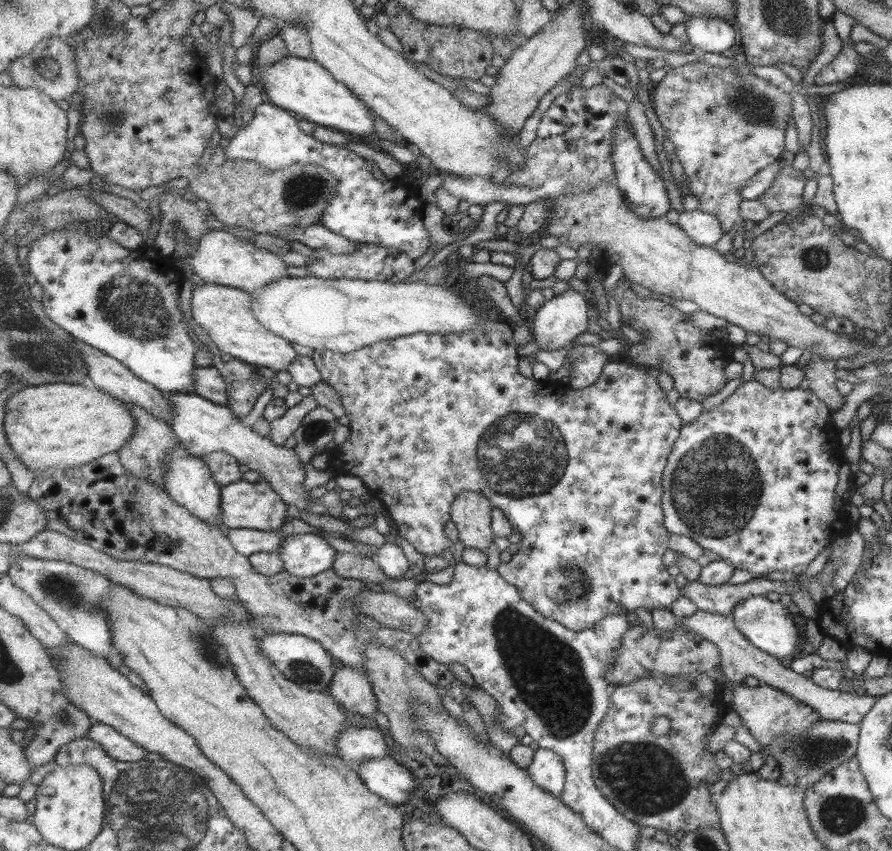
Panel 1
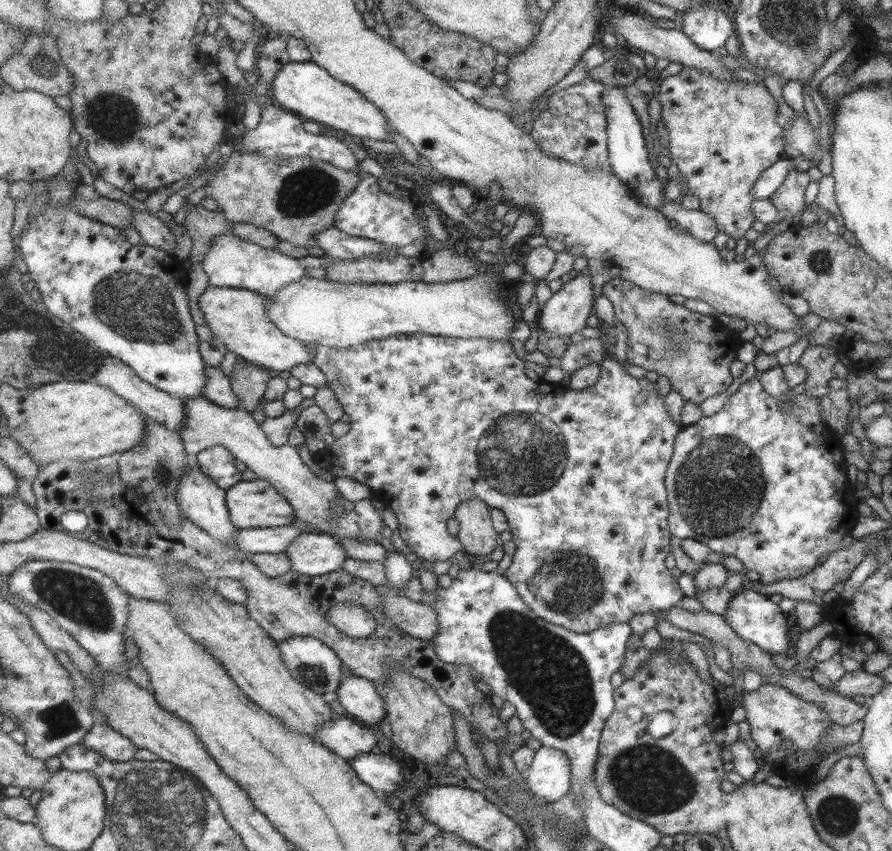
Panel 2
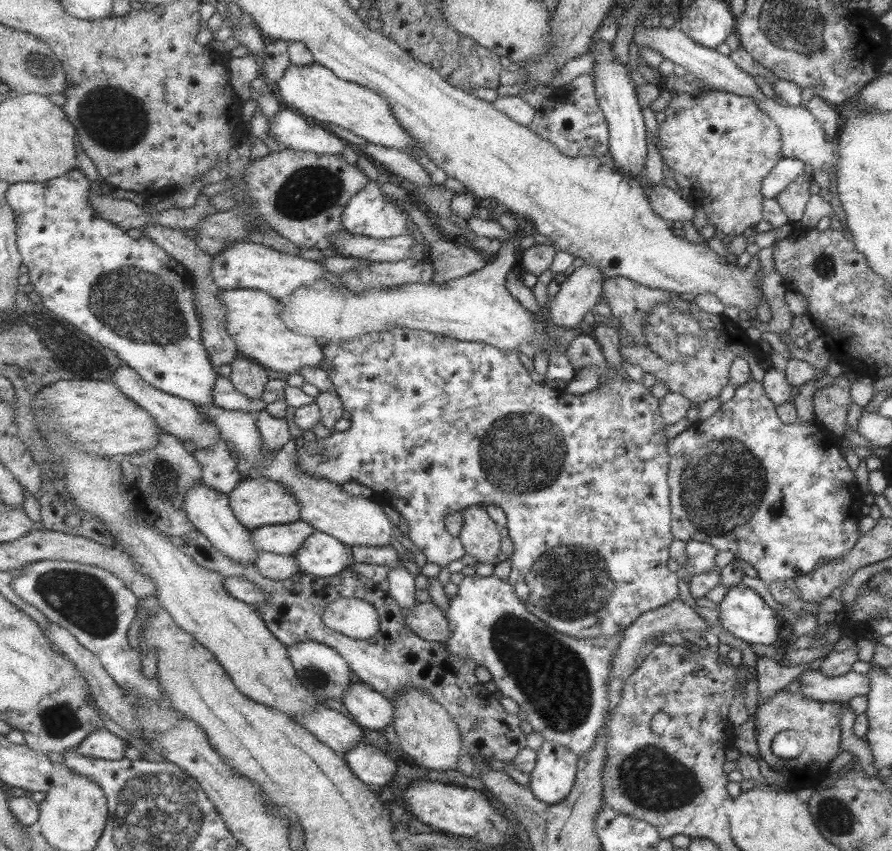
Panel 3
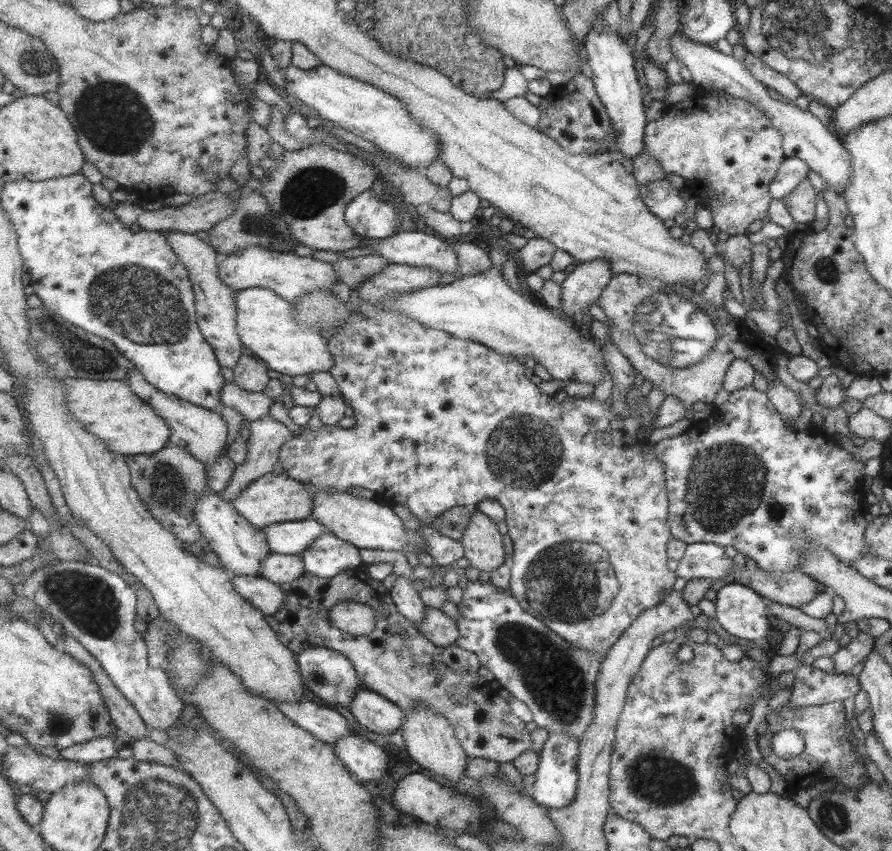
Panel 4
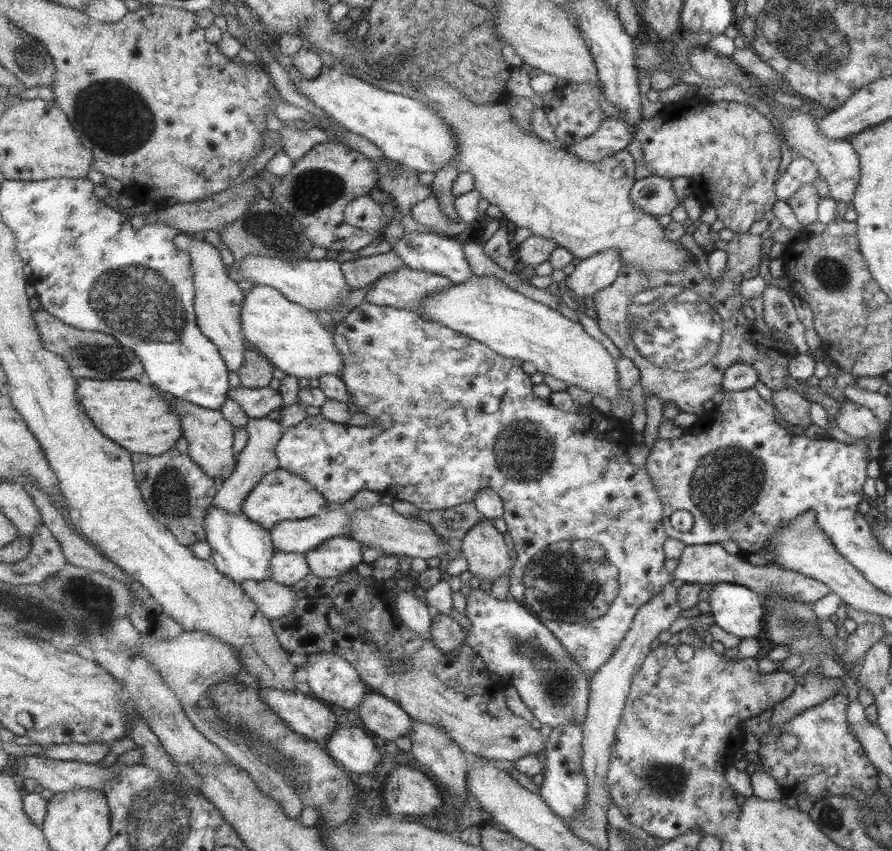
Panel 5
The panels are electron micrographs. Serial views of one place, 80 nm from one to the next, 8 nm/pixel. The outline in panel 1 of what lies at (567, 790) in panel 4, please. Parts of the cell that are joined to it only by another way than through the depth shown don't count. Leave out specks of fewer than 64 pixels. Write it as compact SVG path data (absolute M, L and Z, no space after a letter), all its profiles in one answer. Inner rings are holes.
M539 747L528 771L542 789L559 796L564 788L564 764L556 753Z

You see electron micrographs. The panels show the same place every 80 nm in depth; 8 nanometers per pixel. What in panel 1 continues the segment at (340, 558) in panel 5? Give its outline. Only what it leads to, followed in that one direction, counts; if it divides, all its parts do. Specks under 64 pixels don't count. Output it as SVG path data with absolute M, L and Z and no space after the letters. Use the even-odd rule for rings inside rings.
M303 533L289 535L281 541L278 553L284 562L284 570L292 573L293 576L311 578L320 575L322 572L333 568L335 553L337 550L325 540L323 536L315 533Z

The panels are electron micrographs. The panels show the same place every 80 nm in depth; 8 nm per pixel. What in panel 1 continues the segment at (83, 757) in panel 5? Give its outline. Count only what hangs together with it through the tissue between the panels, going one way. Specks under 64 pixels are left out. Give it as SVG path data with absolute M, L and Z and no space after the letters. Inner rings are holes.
M96 722L89 736L105 750L113 760L119 762L139 762L147 759L149 752L135 744L128 736L112 726Z

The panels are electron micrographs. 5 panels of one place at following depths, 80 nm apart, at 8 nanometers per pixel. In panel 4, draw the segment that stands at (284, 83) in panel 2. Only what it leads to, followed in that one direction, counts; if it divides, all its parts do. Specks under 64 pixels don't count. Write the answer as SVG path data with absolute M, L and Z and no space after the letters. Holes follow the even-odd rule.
M292 64L285 70L284 76L285 91L289 95L313 108L319 118L338 124L342 129L371 142L384 156L397 158L411 168L425 171L439 160L441 151L437 135L417 123L396 96L323 64L308 71Z

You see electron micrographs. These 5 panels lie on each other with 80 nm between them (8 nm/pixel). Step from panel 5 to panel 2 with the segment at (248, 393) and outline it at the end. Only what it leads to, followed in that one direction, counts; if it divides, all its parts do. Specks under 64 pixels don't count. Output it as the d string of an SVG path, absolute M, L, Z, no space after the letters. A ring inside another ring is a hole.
M207 367L206 375L204 396L223 408L239 409L240 404L232 387L231 376L223 374L220 367Z

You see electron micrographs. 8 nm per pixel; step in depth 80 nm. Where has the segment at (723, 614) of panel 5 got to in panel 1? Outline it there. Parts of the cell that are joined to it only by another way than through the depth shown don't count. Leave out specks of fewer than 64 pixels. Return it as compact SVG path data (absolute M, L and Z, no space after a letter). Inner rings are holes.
M763 595L750 596L743 600L743 603L739 603L735 606L735 609L731 610L731 620L733 620L733 626L735 630L743 636L755 649L761 650L761 652L771 656L775 659L791 658L791 654L797 649L799 644L799 634L797 634L797 628L789 616L789 612L785 608L781 608L779 601L769 601L763 598Z

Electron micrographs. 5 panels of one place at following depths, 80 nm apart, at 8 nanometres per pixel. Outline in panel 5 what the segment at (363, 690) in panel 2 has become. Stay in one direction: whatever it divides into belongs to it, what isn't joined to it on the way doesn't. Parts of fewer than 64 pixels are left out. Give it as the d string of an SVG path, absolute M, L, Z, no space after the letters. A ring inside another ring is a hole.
M374 691L364 696L358 716L367 730L373 730L385 740L397 740L401 736L410 739L410 732L414 730L415 720L400 704Z

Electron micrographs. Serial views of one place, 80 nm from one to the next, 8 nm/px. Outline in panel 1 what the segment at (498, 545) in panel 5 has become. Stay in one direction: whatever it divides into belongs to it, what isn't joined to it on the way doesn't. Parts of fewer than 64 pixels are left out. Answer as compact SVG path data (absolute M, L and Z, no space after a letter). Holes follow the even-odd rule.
M462 491L452 504L452 521L458 526L464 546L486 552L495 538L492 529L493 503L477 491Z

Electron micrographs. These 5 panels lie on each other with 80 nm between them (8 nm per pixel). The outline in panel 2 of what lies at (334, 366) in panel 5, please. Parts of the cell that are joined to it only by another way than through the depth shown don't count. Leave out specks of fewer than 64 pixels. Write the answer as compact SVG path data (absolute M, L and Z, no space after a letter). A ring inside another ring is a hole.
M207 286L198 304L212 334L238 358L265 369L289 372L297 364L313 363L315 350L309 350L305 347L306 343L287 336L269 320L266 315L267 299L266 295L245 289Z

